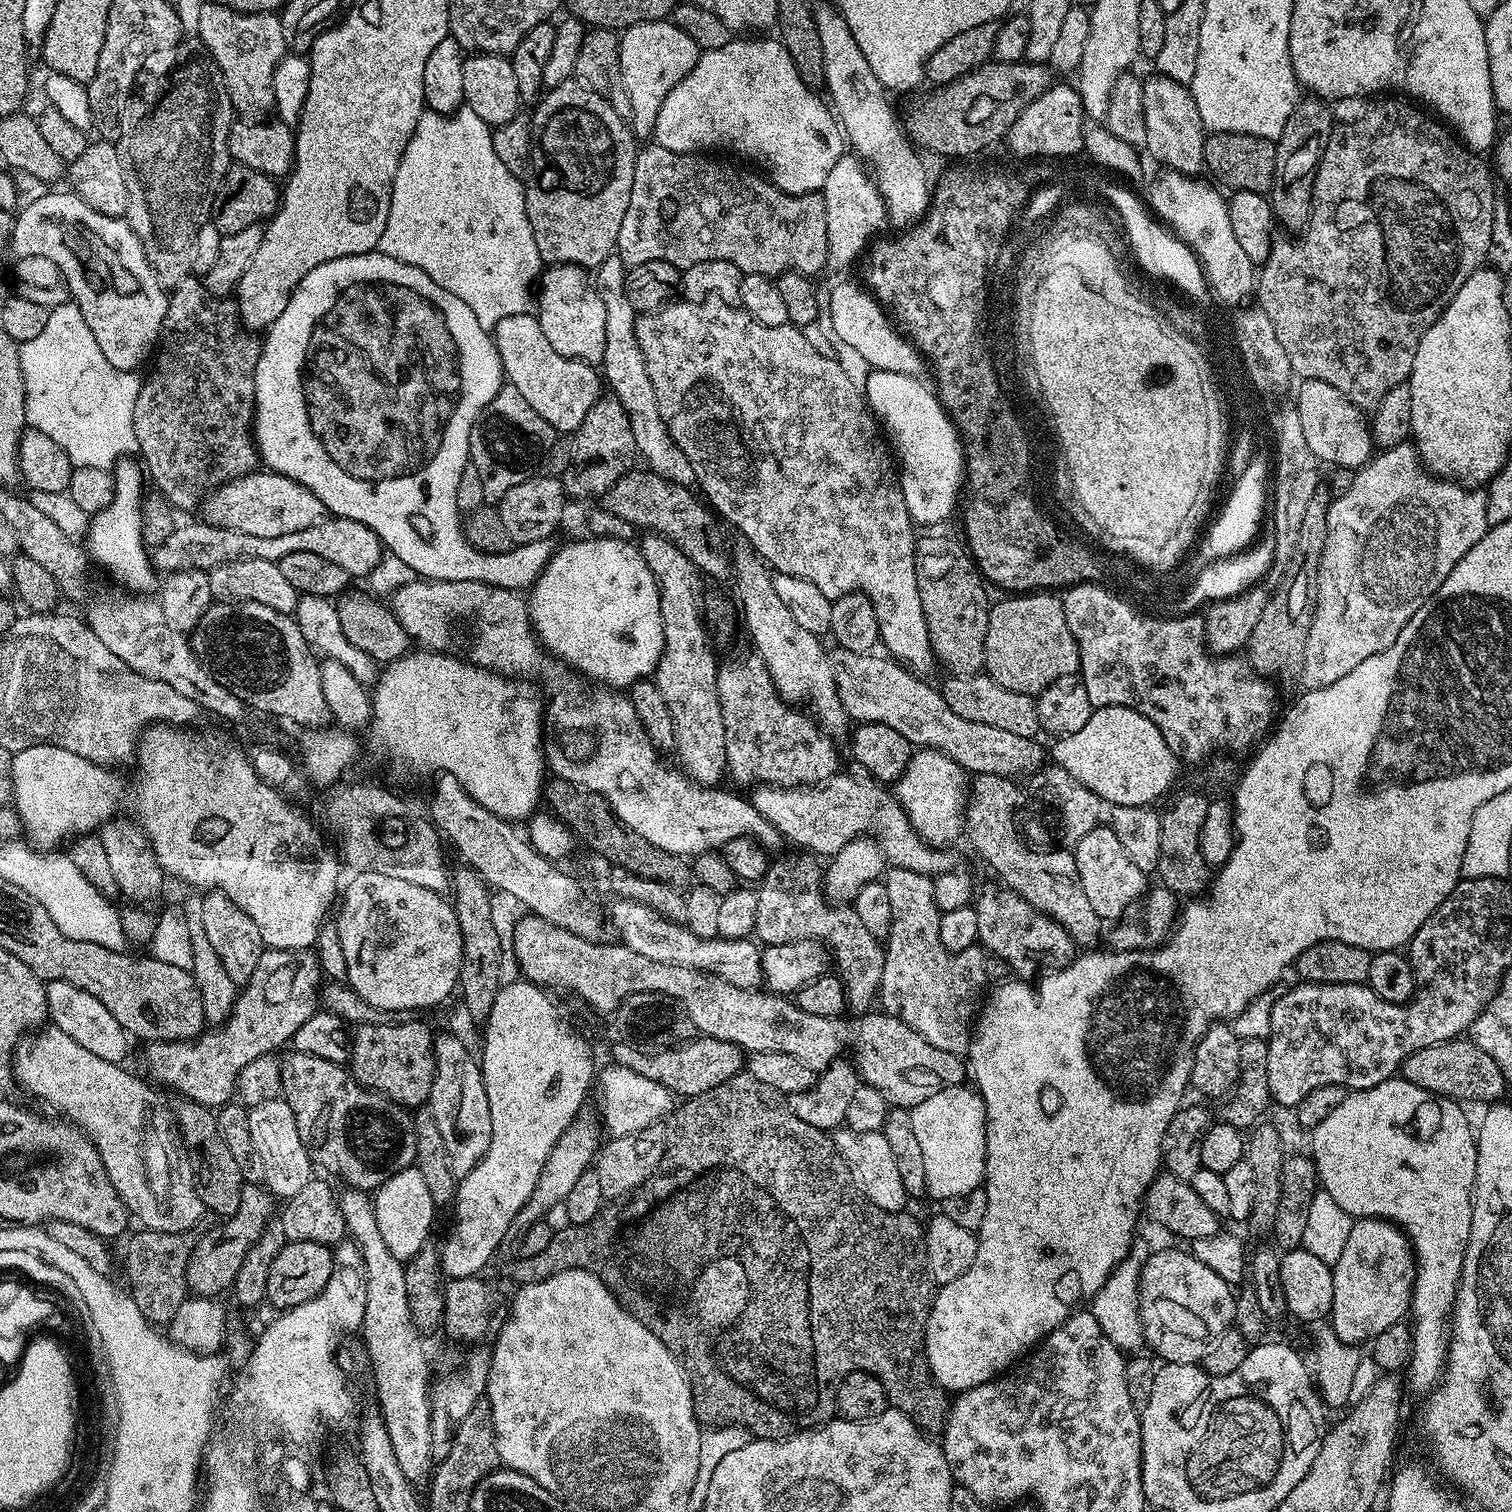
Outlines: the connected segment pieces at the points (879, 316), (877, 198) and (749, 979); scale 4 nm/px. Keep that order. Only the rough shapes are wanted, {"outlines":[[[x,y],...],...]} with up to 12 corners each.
{"outlines":[[[857,284],[826,296],[831,335],[872,370],[923,377],[926,361]],[[855,154],[826,174],[827,267],[848,268],[885,227]],[[619,898],[621,943],[646,958],[761,987],[751,939],[698,938],[687,926]]]}

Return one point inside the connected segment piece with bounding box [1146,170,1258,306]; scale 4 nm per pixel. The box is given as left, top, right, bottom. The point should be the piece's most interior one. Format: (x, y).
(1195, 212)

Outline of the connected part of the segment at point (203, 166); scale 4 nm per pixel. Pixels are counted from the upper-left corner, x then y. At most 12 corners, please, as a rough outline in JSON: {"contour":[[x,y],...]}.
{"contour":[[199,38],[146,57],[121,115],[123,219],[165,286],[230,167]]}

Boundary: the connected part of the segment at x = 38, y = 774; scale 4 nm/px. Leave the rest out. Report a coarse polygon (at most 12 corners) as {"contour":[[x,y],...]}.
{"contour":[[53,744],[12,757],[27,839],[52,850],[119,813],[124,780]]}

